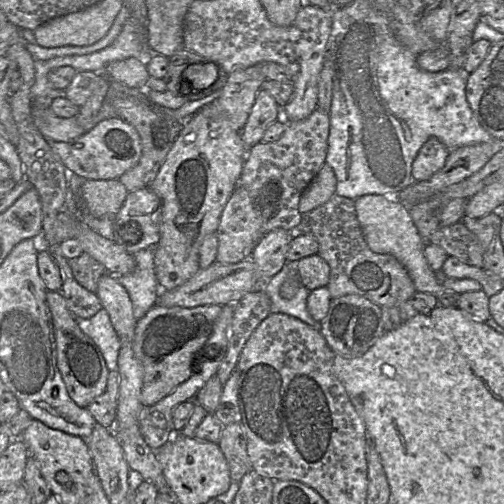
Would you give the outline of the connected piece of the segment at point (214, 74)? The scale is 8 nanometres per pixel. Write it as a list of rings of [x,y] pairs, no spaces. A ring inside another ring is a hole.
[[[213,62],[189,65],[181,74],[181,85],[190,84],[191,94],[184,96],[186,101],[202,99],[213,91],[209,87],[218,79],[218,67]]]

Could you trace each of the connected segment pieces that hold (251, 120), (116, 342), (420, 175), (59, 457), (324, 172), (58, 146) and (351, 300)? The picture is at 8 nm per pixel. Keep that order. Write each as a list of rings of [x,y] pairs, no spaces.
[[[261,88],[247,122],[241,130],[241,138],[247,148],[262,142],[268,126],[280,118],[282,118],[282,108],[265,89]]]
[[[102,308],[91,318],[76,318],[76,322],[81,331],[100,349],[108,370],[118,371],[121,342],[106,309]]]
[[[429,138],[420,148],[412,163],[412,177],[415,181],[424,181],[431,178],[443,168],[450,153],[438,138]]]
[[[32,419],[20,438],[26,444],[30,456],[37,460],[40,472],[53,495],[74,493],[67,489],[65,484],[60,484],[57,481],[56,475],[60,471],[65,471],[71,477],[75,488],[76,485],[84,485],[86,491],[87,480],[95,473],[87,439],[52,429],[36,419]]]
[[[325,162],[317,175],[303,191],[298,209],[303,215],[326,203],[335,193],[337,179],[333,169]]]
[[[117,116],[101,120],[70,143],[49,141],[49,144],[65,168],[84,180],[119,179],[137,164],[142,153],[141,139],[136,129]]]
[[[356,294],[333,298],[319,331],[335,355],[348,360],[361,357],[385,332],[381,308]]]

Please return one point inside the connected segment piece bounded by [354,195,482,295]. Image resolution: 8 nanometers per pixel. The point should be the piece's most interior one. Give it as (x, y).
(387, 226)

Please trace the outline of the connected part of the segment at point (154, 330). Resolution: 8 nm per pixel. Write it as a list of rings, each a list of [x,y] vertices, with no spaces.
[[[217,304],[185,307],[153,306],[141,317],[135,328],[132,349],[143,369],[141,403],[144,407],[154,405],[185,382],[194,372],[194,364],[213,330],[221,313]]]

